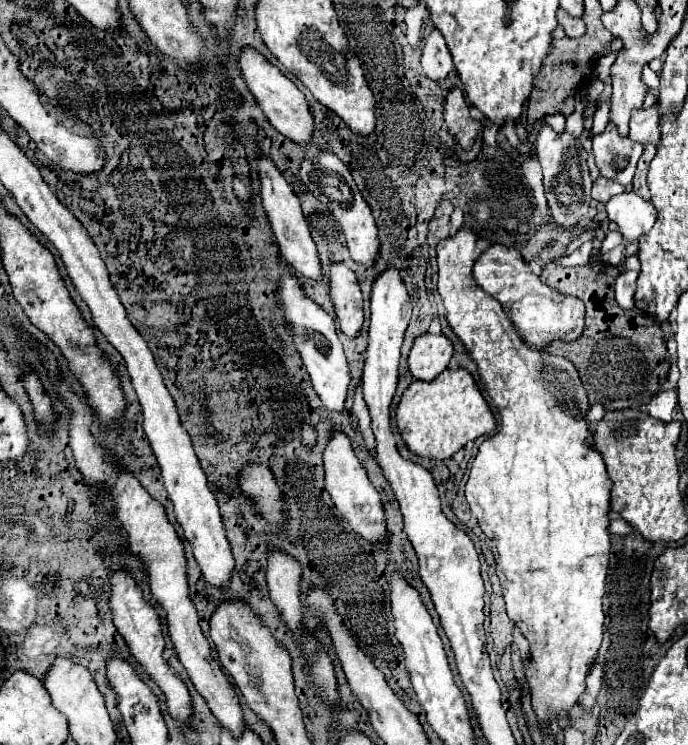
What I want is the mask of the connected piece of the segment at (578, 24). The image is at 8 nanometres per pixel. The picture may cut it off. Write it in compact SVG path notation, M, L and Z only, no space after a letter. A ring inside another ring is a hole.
M558 10L558 24L566 30L566 36L582 36L584 34L584 22L582 18L572 18L566 10Z

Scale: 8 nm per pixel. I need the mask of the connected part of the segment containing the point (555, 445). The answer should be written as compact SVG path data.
M462 226L454 236L438 242L436 246L436 256L438 256L438 268L440 268L440 278L438 278L438 292L442 296L442 302L446 306L446 318L448 324L452 326L454 334L464 342L468 354L476 360L478 370L480 370L480 378L484 380L484 388L488 390L490 398L494 404L498 404L498 412L500 412L500 420L502 420L502 430L496 432L494 436L490 436L488 440L484 440L480 444L480 450L472 462L472 470L470 470L470 478L466 484L466 502L470 506L472 516L478 520L482 532L488 536L490 540L490 550L496 558L496 574L500 578L502 584L502 592L504 592L504 600L506 600L506 612L510 616L510 620L520 628L520 632L524 634L524 638L530 642L530 652L532 652L532 660L524 666L526 668L526 678L528 684L532 688L532 706L538 714L538 718L542 720L540 724L546 728L550 724L550 718L566 718L570 708L576 706L578 698L582 696L582 692L586 690L586 674L590 670L592 660L598 654L598 648L602 644L602 622L604 622L604 612L602 612L602 596L604 596L604 578L606 578L606 570L608 570L608 556L610 556L610 532L608 532L608 512L610 512L610 488L612 482L606 474L606 466L604 460L600 456L598 450L594 450L594 440L592 440L592 432L588 430L588 422L586 422L586 412L590 410L588 404L588 396L586 390L580 382L578 370L572 366L570 360L562 358L562 356L552 356L546 354L542 350L534 350L530 348L524 338L518 334L518 330L514 328L514 324L508 320L506 312L502 310L500 302L494 300L490 294L486 294L472 276L472 266L476 262L476 258L482 254L482 250L476 246L478 238L476 232L468 226Z

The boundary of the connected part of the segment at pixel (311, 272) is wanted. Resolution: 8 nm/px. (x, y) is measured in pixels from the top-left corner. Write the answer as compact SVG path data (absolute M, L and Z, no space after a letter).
M258 158L258 168L260 168L260 196L262 196L262 204L264 204L264 210L270 218L270 224L272 224L272 230L276 234L276 240L278 240L278 246L280 246L280 252L284 256L286 262L290 262L290 266L300 272L302 276L310 278L310 280L322 280L322 268L320 268L320 258L318 258L318 250L316 250L316 244L310 236L310 228L306 224L306 218L300 210L300 202L298 202L298 196L292 192L290 184L284 180L282 172L274 166L272 160L268 158Z

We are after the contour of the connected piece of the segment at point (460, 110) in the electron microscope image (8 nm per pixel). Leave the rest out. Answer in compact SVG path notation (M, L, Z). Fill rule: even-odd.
M452 88L444 102L444 120L456 140L456 152L462 162L472 162L482 146L482 122L470 116L470 106L460 88Z

